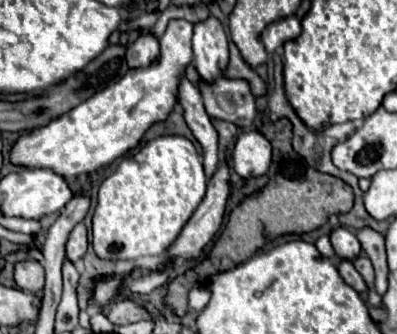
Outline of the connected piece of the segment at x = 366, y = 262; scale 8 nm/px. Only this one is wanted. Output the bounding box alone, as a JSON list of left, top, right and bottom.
[352,256,374,288]

